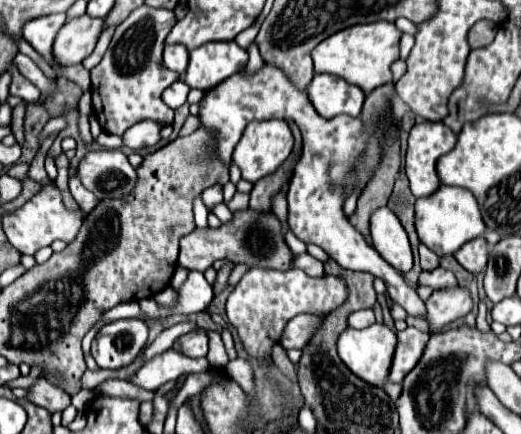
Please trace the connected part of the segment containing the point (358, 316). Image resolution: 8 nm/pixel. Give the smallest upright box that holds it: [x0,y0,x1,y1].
[348,310,374,328]

